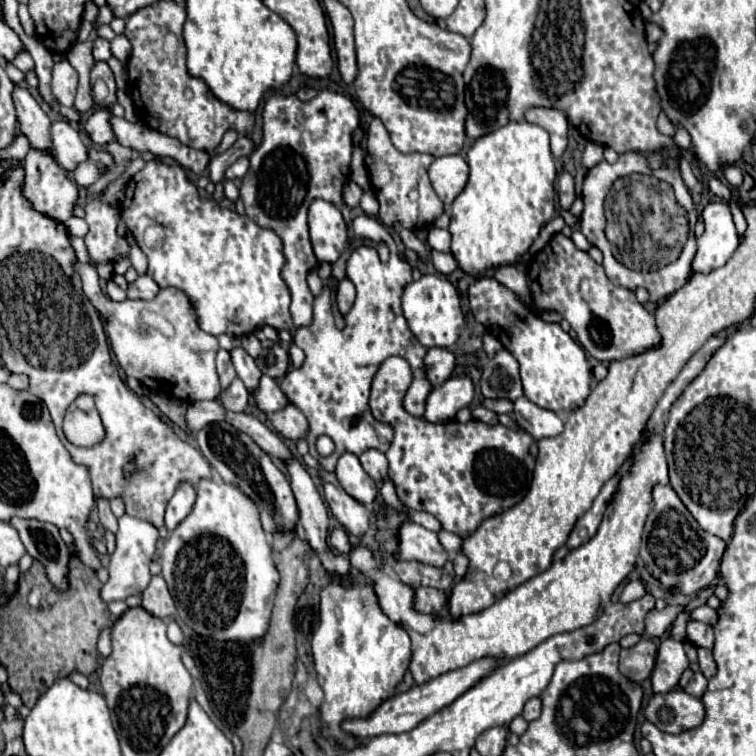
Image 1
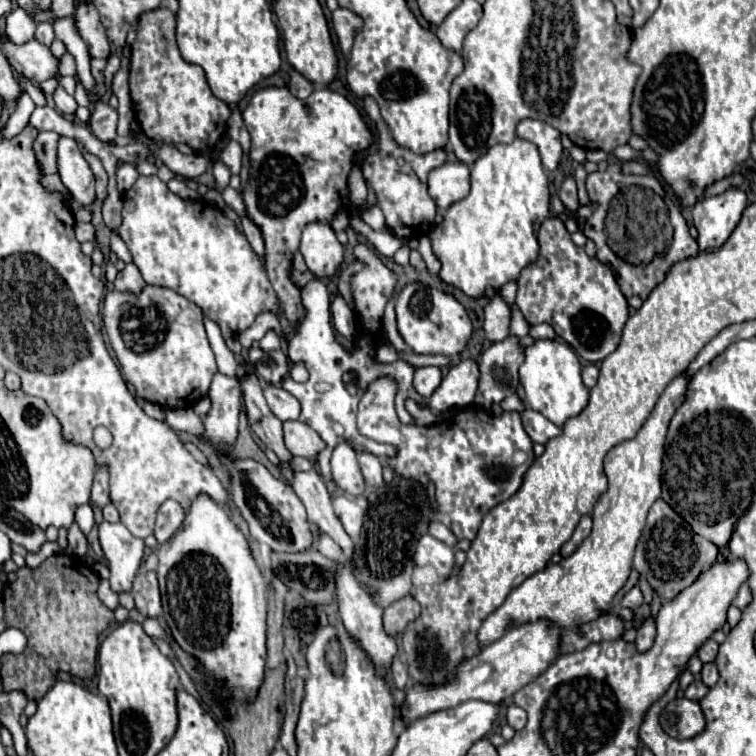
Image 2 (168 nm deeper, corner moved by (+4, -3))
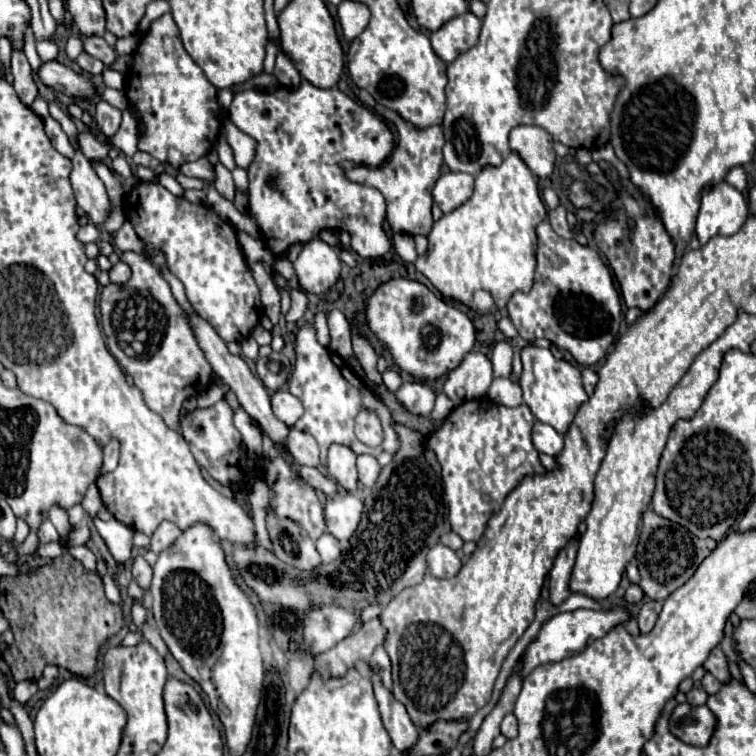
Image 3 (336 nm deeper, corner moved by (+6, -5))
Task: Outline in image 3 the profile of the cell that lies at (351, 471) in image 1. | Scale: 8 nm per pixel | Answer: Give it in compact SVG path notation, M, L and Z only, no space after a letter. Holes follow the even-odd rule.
M332 444L328 450L328 474L334 478L344 490L354 492L358 486L356 472L356 454L342 444Z

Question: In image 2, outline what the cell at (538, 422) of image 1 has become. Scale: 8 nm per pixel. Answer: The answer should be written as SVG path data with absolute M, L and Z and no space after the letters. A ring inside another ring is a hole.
M526 408L522 412L522 424L524 424L524 430L528 432L528 436L532 438L532 442L538 442L538 444L546 444L548 440L556 438L562 432L556 424L552 424L540 412L530 410L530 408Z

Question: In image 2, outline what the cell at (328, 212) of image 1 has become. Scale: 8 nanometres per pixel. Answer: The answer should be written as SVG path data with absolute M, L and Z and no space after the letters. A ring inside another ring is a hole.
M308 224L302 232L300 250L308 270L318 280L334 276L344 262L344 248L336 240L336 234L330 224Z

